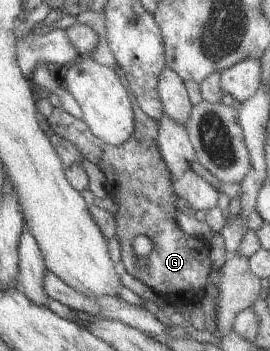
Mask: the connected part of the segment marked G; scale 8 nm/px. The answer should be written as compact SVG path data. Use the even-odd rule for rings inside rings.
M115 65L115 75L127 92L127 97L133 106L134 129L127 140L118 145L106 145L91 134L87 125L80 119L69 115L60 106L54 106L46 120L48 127L57 136L63 137L80 152L82 158L95 164L95 168L103 168L107 172L107 192L113 190L118 208L114 212L116 224L116 240L120 244L120 270L131 274L150 288L161 298L176 294L183 302L193 303L195 296L203 294L207 277L211 272L211 261L208 255L208 241L187 235L179 229L175 220L178 211L178 199L172 191L170 172L161 160L157 145L156 134L158 123L151 117L145 116L137 106L123 70ZM143 234L152 241L149 254L141 259L141 267L135 267L135 259L131 243L135 236Z

